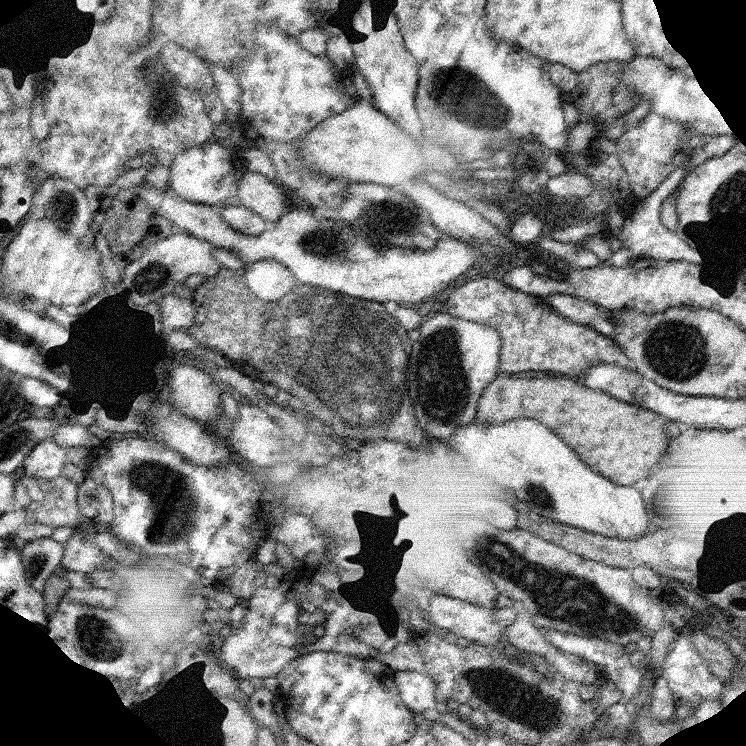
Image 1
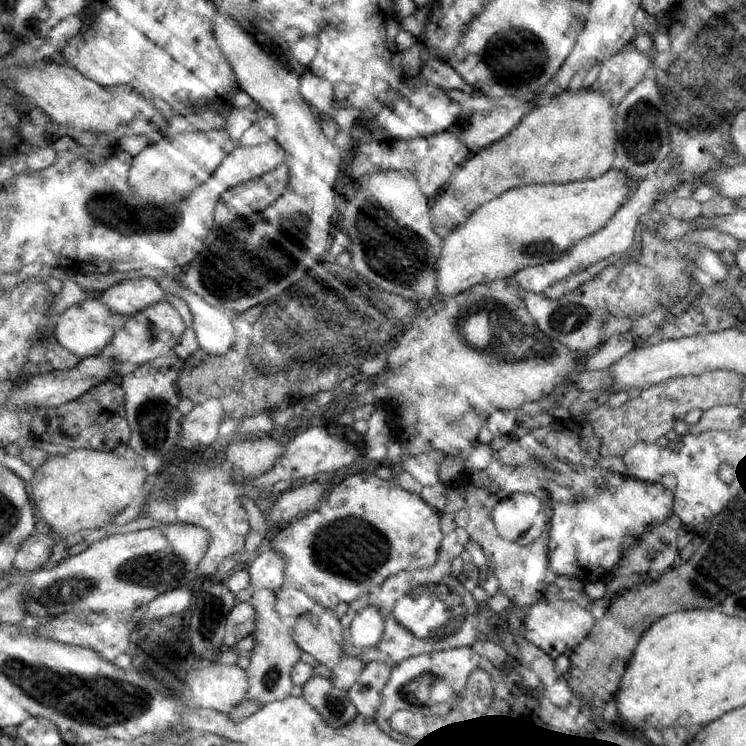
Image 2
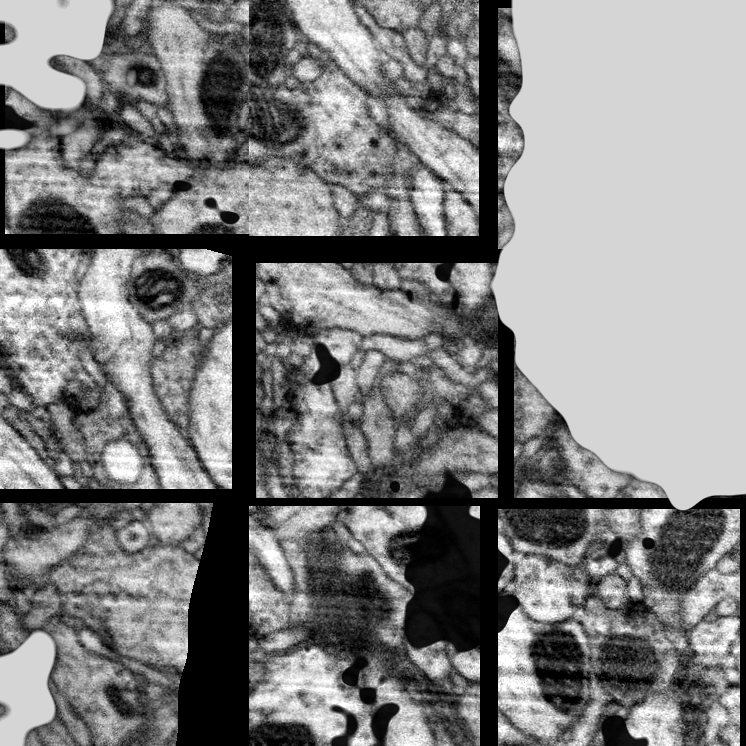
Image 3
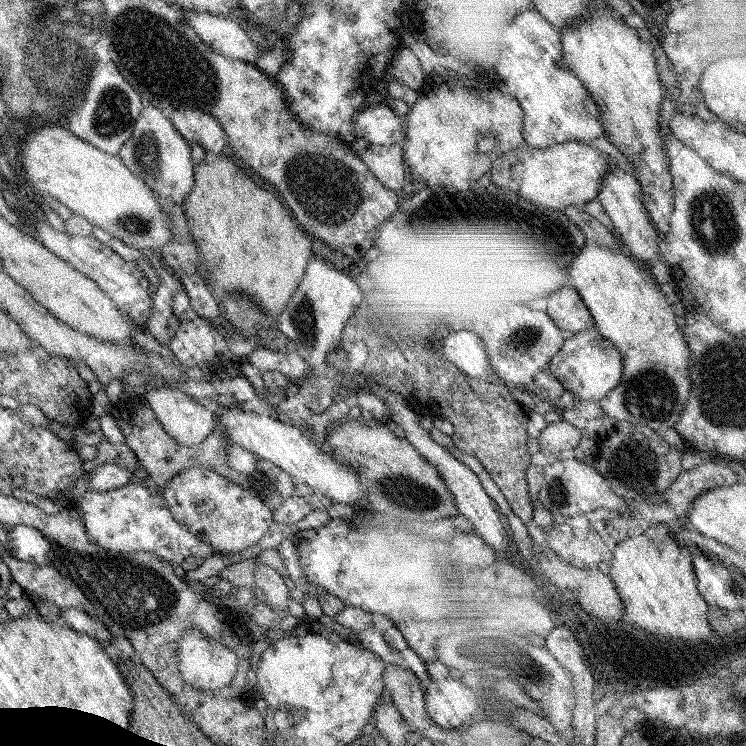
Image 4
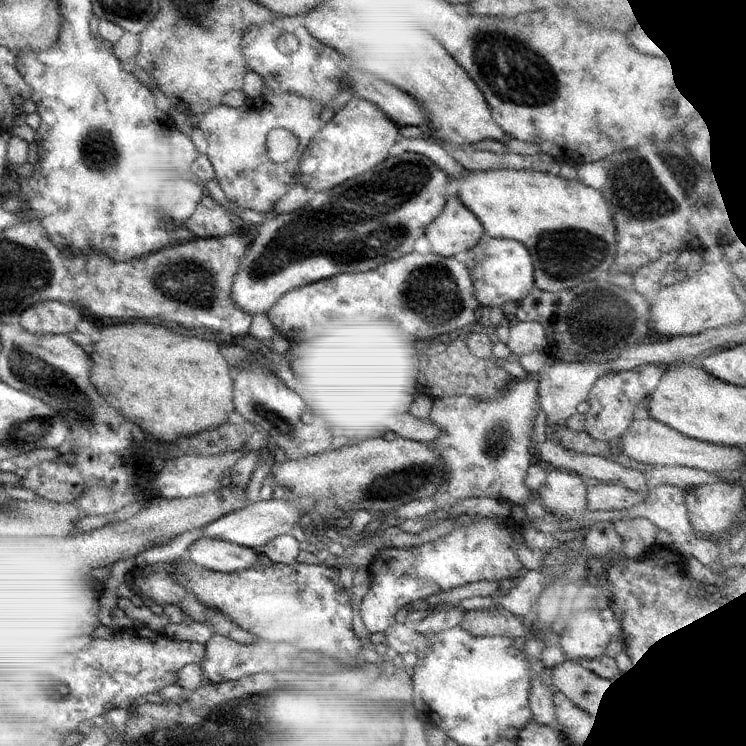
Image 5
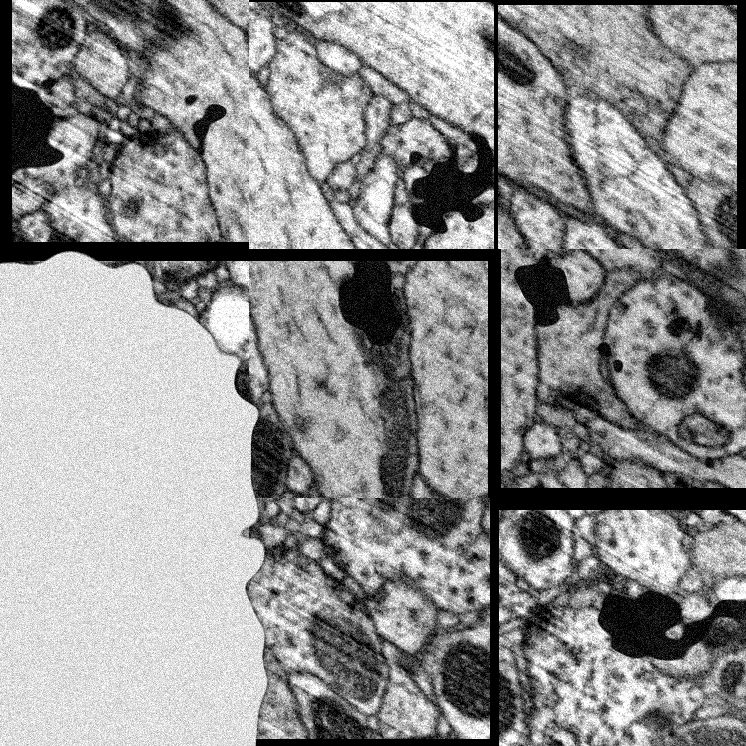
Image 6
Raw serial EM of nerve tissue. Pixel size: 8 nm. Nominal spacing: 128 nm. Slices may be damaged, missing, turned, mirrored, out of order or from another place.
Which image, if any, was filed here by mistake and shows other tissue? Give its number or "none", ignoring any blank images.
6

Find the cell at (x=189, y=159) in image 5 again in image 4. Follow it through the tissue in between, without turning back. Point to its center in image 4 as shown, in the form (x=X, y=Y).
(x=405, y=69)

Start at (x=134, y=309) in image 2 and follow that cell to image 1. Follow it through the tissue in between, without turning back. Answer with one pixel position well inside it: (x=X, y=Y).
(x=259, y=195)

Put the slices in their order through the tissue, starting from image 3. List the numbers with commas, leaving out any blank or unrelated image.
3, 5, 4, 1, 2

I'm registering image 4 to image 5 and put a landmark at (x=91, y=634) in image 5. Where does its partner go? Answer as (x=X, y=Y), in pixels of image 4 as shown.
(x=37, y=417)

